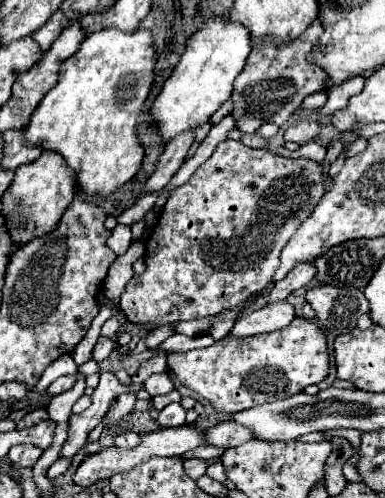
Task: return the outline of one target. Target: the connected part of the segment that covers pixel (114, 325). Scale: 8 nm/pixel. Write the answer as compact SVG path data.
M117 311L111 319L107 319L105 321L105 325L103 325L103 329L101 329L101 333L105 335L105 337L109 337L109 339L113 339L115 335L117 335L117 331L121 329L121 325L123 325L123 321L125 321L125 313L123 311Z

